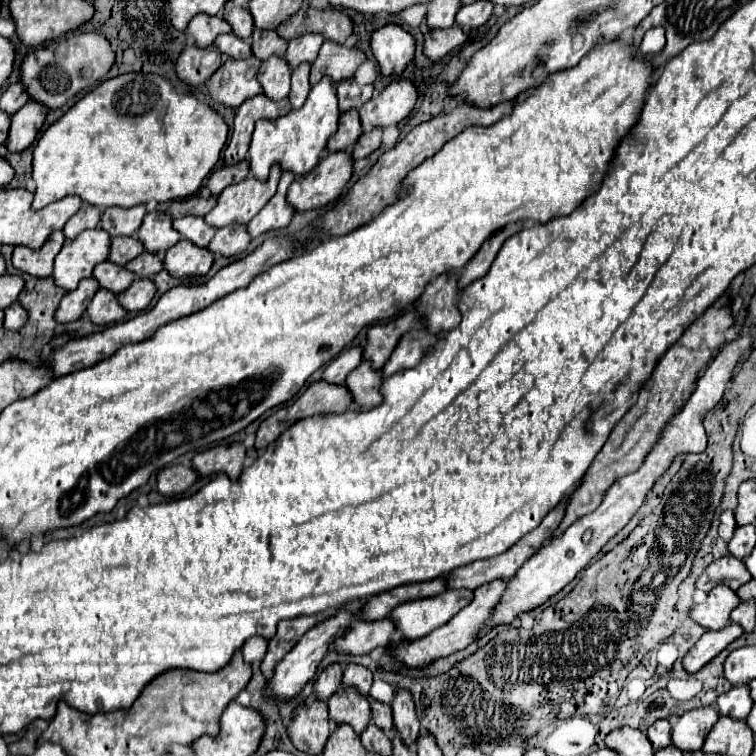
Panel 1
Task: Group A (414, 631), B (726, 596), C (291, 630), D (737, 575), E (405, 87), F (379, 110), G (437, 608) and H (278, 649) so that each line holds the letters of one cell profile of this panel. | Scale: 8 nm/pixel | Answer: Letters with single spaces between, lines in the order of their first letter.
A G
B
C H
D
E F

